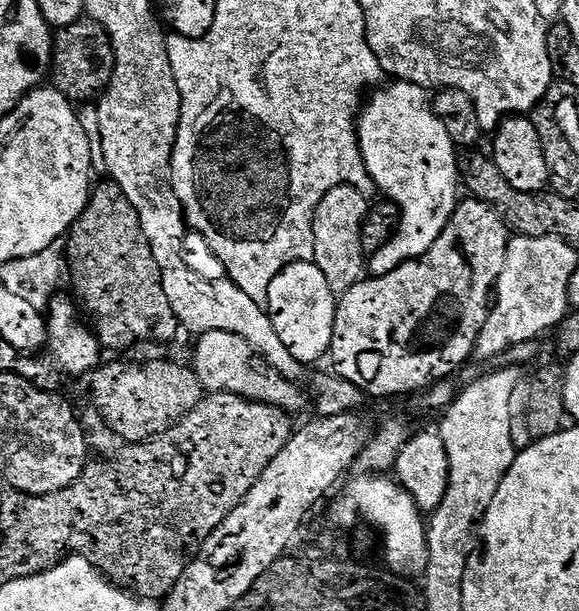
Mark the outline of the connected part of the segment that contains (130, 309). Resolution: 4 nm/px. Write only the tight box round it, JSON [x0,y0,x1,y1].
[67,183,179,349]

